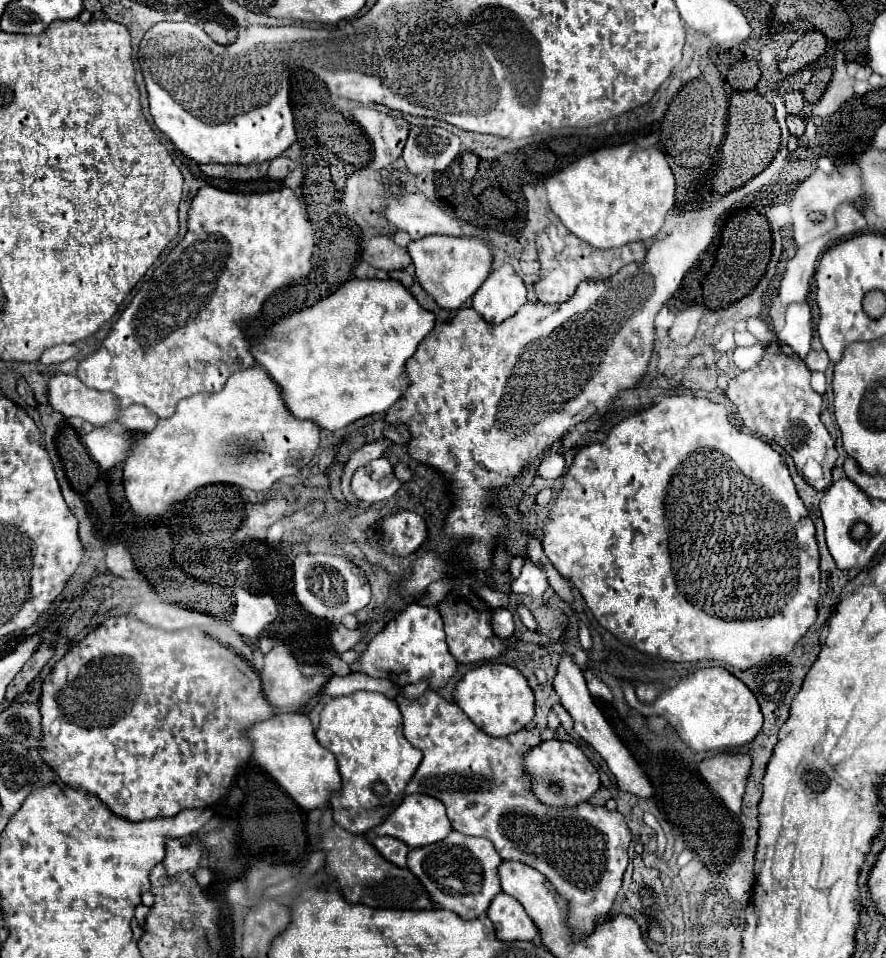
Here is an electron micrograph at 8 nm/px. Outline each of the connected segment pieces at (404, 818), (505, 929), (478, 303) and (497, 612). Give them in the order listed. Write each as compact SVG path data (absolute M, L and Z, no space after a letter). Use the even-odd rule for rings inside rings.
M409 794L403 798L403 802L393 810L391 816L387 816L387 820L379 826L375 826L373 830L367 830L363 834L363 838L367 842L373 842L373 838L377 836L393 836L401 842L407 842L409 848L417 848L417 846L425 846L425 844L433 844L441 838L445 838L451 832L451 822L445 814L445 806L441 800L425 796L425 794Z
M499 892L491 900L487 914L501 940L533 940L539 934L525 908L505 892Z
M511 264L493 270L473 296L473 308L491 324L511 318L527 302L527 286Z
M495 608L493 610L493 631L499 638L510 638L516 632L513 614L507 608Z

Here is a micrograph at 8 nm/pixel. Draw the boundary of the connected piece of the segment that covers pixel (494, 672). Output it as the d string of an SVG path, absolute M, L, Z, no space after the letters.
M483 664L469 670L453 690L459 708L489 736L509 736L523 730L535 716L535 692L527 678L507 664Z

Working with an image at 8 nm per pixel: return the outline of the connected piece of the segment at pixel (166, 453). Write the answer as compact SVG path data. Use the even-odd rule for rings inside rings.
M255 364L253 368L231 374L223 390L215 394L205 392L185 398L177 404L177 410L171 418L159 420L155 430L145 434L135 446L135 450L129 454L129 458L125 460L125 494L137 516L155 518L161 516L163 510L167 510L173 502L181 502L187 498L189 492L209 484L237 482L237 486L241 488L253 486L253 490L267 490L271 484L283 478L281 476L285 466L283 460L287 460L287 454L293 454L291 476L299 474L299 470L303 470L311 462L321 442L319 434L321 428L315 422L291 416L291 412L285 406L281 386L267 374L265 368Z

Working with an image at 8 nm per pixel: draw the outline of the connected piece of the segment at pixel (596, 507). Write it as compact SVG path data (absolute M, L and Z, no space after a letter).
M667 396L659 404L623 418L615 424L603 444L589 444L577 452L549 522L545 524L543 550L559 574L571 580L583 594L597 622L615 634L621 642L637 650L663 658L670 662L698 662L710 660L747 670L763 658L787 656L795 650L795 644L817 620L819 604L819 548L815 540L815 526L809 520L809 512L797 496L789 468L783 464L779 452L757 436L739 432L725 414L723 404L715 404L699 396Z

